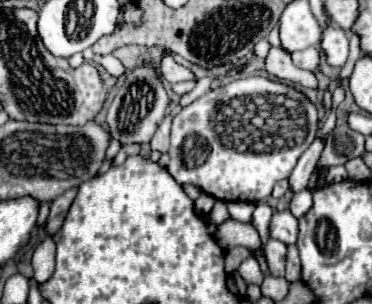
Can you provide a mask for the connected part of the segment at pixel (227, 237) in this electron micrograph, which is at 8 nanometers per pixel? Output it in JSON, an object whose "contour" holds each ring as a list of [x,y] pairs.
{"contour":[[[226,219],[220,225],[216,225],[214,239],[224,251],[228,251],[236,245],[244,245],[250,251],[260,247],[260,237],[258,237],[258,231],[254,229],[254,225],[252,223],[238,223],[236,219]]]}

